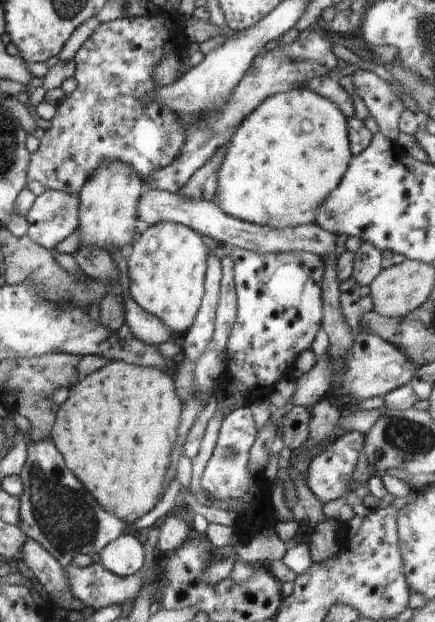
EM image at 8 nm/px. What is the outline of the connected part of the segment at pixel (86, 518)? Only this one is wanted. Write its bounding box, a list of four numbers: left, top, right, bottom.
[18,439,129,568]

